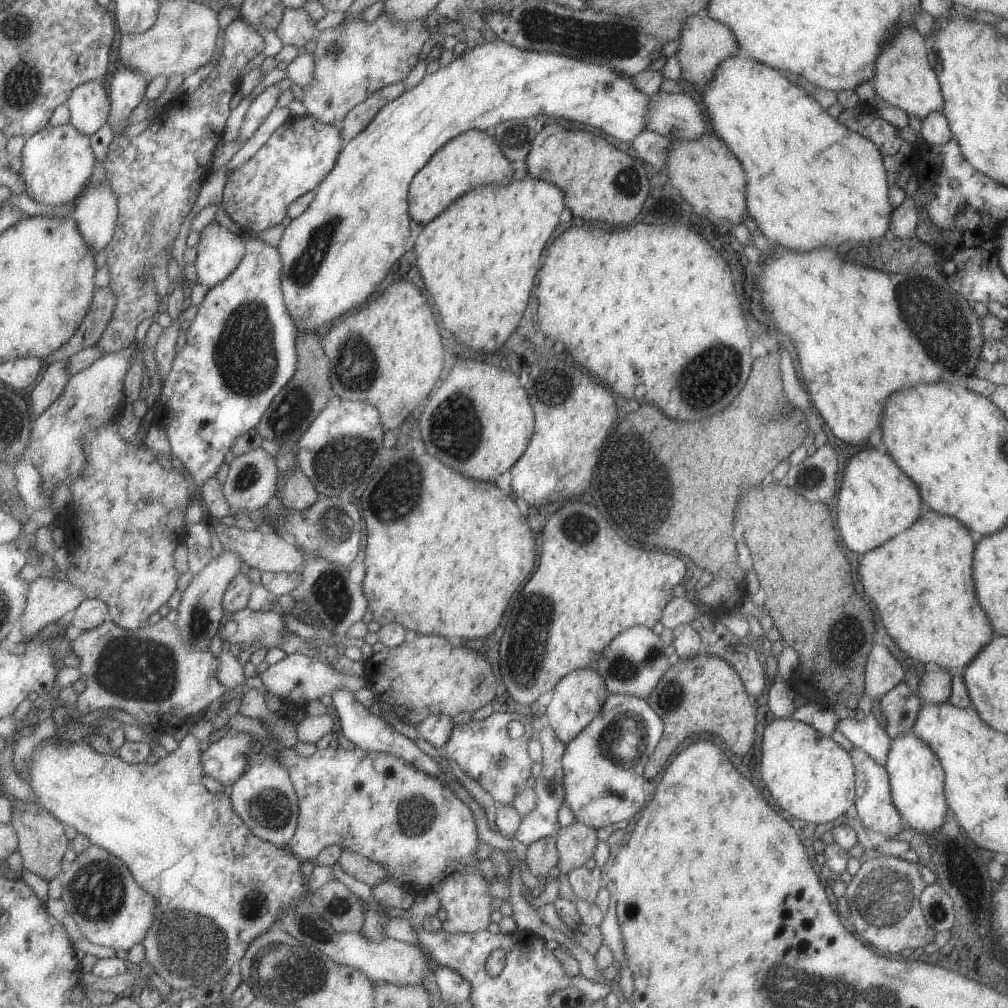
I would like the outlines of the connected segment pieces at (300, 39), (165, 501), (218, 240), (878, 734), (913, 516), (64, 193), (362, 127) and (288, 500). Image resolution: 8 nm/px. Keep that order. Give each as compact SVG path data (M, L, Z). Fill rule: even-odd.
M287 7L281 25L276 32L284 45L293 45L300 51L315 37L316 31L311 12Z
M106 423L103 425L93 425L86 432L86 439L84 440L84 452L87 458L86 468L82 473L82 477L74 481L74 484L70 486L70 491L72 492L72 502L77 508L77 520L71 520L73 526L65 526L67 530L67 537L65 540L69 540L69 560L68 569L66 570L67 579L72 582L72 584L79 585L88 592L88 599L100 599L103 600L110 609L113 621L119 624L122 628L138 630L149 625L149 620L151 620L151 614L158 612L161 606L169 605L170 600L175 595L177 591L177 582L181 578L181 573L175 568L173 564L173 554L175 554L175 548L179 544L185 541L187 537L186 530L186 513L190 508L189 502L189 478L183 476L179 470L165 470L157 456L149 450L144 444L143 447L137 447L128 444L121 436L120 432L117 430L116 423Z
M214 220L200 233L201 240L195 246L198 251L198 260L195 263L197 282L205 285L208 290L217 287L227 281L239 268L247 255L246 239L235 235L235 232L227 230L225 226L217 224Z
M859 713L851 722L849 720L835 721L834 725L835 731L843 736L851 746L863 750L876 764L885 765L891 739L885 730L879 728L877 719L871 713Z
M859 450L849 464L839 494L837 494L837 530L843 544L855 554L865 554L901 530L909 528L919 516L921 498L915 484L895 466L885 453L875 450Z
M72 123L48 128L28 138L24 147L21 176L28 187L28 195L38 203L60 206L77 202L80 194L90 186L97 158L89 135L81 133Z
M400 81L375 92L368 100L365 100L365 103L359 104L352 112L349 112L342 124L342 133L346 142L364 132L390 101L396 100L405 93L407 88L403 83Z
M299 466L288 475L288 480L279 478L277 493L283 494L282 500L291 511L306 512L321 498L316 485L304 474Z

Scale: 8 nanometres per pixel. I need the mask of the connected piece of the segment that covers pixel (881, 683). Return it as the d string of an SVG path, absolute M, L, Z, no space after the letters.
M871 646L865 667L863 694L866 694L871 702L874 698L880 699L891 688L904 681L903 668L885 646Z

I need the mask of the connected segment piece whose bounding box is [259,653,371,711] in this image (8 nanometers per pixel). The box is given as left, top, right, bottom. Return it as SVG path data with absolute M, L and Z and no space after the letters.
M303 654L287 655L278 663L271 665L262 675L259 675L263 688L276 697L281 702L289 704L289 701L296 702L304 711L304 705L308 702L323 698L323 696L333 696L336 690L359 691L364 687L370 687L370 683L365 674L362 676L346 676L336 672L334 668L317 658L309 658Z

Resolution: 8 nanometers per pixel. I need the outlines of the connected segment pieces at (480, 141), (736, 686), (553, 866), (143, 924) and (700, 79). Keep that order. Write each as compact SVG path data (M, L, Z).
M472 129L454 140L429 160L429 163L415 176L410 188L410 213L419 224L429 224L445 208L473 191L481 184L495 182L500 186L509 186L514 182L515 164L501 148L496 136L480 129Z
M700 652L693 657L673 658L645 700L663 724L659 743L642 771L642 778L647 785L649 779L655 777L669 760L669 754L675 752L676 746L693 734L715 734L736 756L743 756L751 748L756 706L746 694L737 672L720 657Z
M546 837L528 846L526 865L540 881L546 881L558 870L560 853L555 837Z
M91 845L67 866L61 879L61 899L92 944L128 951L147 939L148 931L156 922L158 901L137 884L133 872L120 857L101 846Z
M706 14L690 15L680 31L680 49L675 56L681 67L681 77L697 89L706 86L718 65L738 52L733 34L722 23L710 19Z

